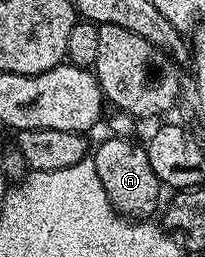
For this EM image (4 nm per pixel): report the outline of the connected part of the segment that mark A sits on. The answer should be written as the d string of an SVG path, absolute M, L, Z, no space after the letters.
M106 137L100 147L91 151L90 157L94 168L98 168L98 180L102 180L106 196L112 209L122 216L134 220L147 219L156 210L156 201L160 198L162 183L154 176L150 165L150 156L143 145L131 138Z

